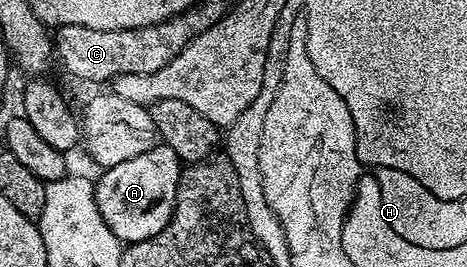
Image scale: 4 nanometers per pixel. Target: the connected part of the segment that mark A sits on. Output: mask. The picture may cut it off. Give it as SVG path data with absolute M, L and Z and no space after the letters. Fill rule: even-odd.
M158 144L143 156L102 169L94 185L94 202L99 215L120 243L142 242L167 228L175 208L183 163L171 147Z

